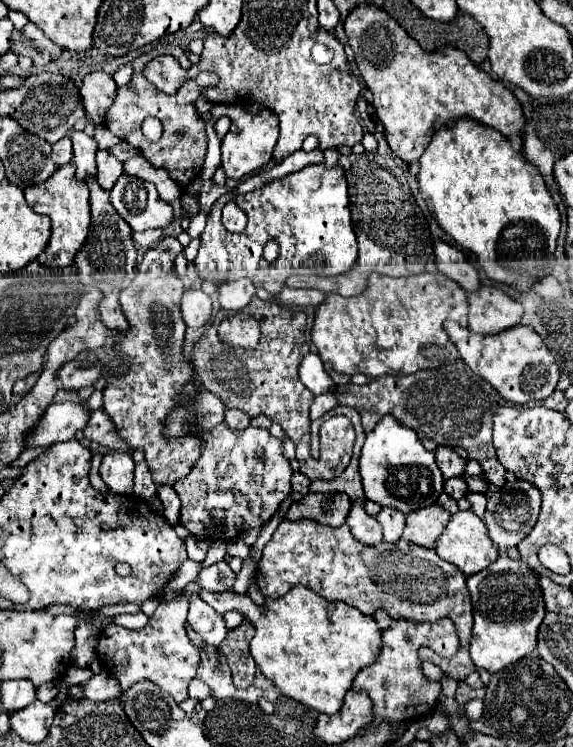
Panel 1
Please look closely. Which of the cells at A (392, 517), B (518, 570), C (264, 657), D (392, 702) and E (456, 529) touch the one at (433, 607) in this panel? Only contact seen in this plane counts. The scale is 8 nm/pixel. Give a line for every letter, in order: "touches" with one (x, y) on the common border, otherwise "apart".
A: touches (391, 542)
B: touches (472, 624)
C: touches (323, 598)
D: touches (428, 646)
E: touches (450, 563)

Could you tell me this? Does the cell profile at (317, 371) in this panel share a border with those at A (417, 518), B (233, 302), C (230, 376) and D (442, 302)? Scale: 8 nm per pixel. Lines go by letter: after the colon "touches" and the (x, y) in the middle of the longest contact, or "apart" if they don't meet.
A: apart
B: apart
C: touches (299, 377)
D: touches (319, 355)

